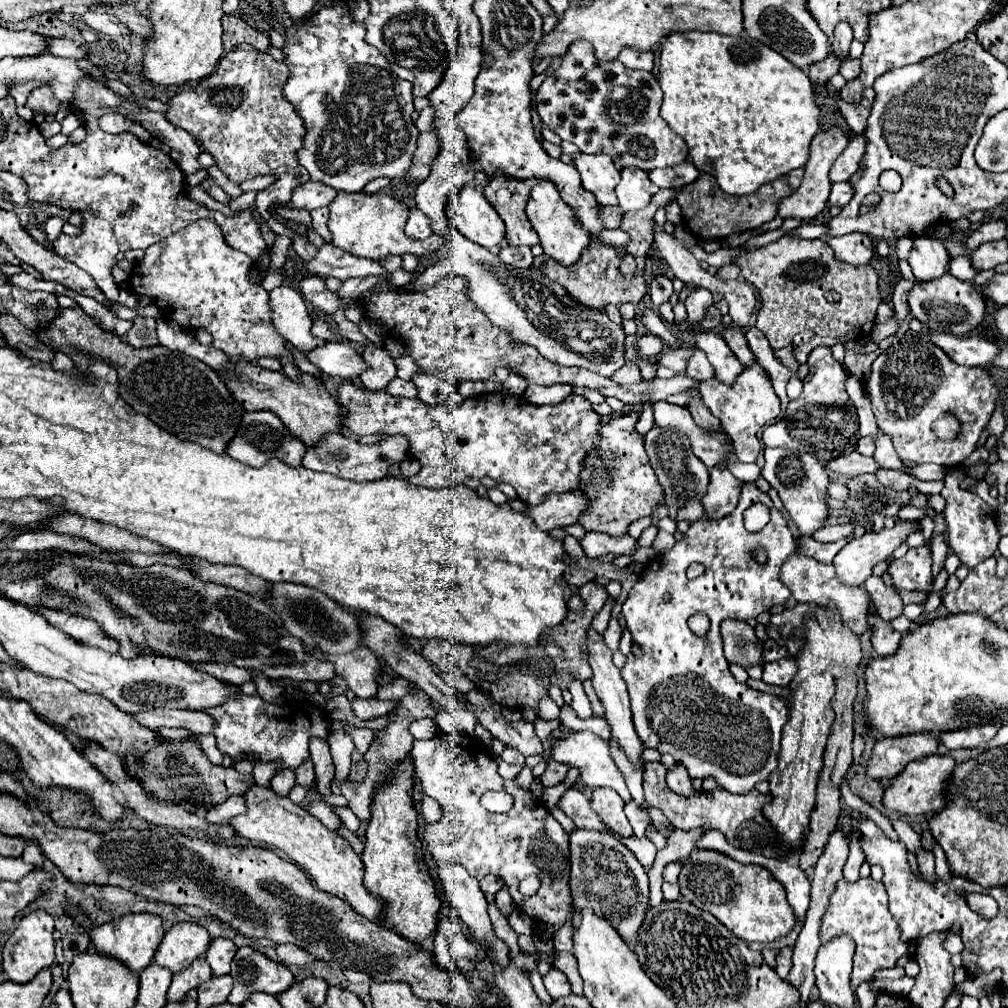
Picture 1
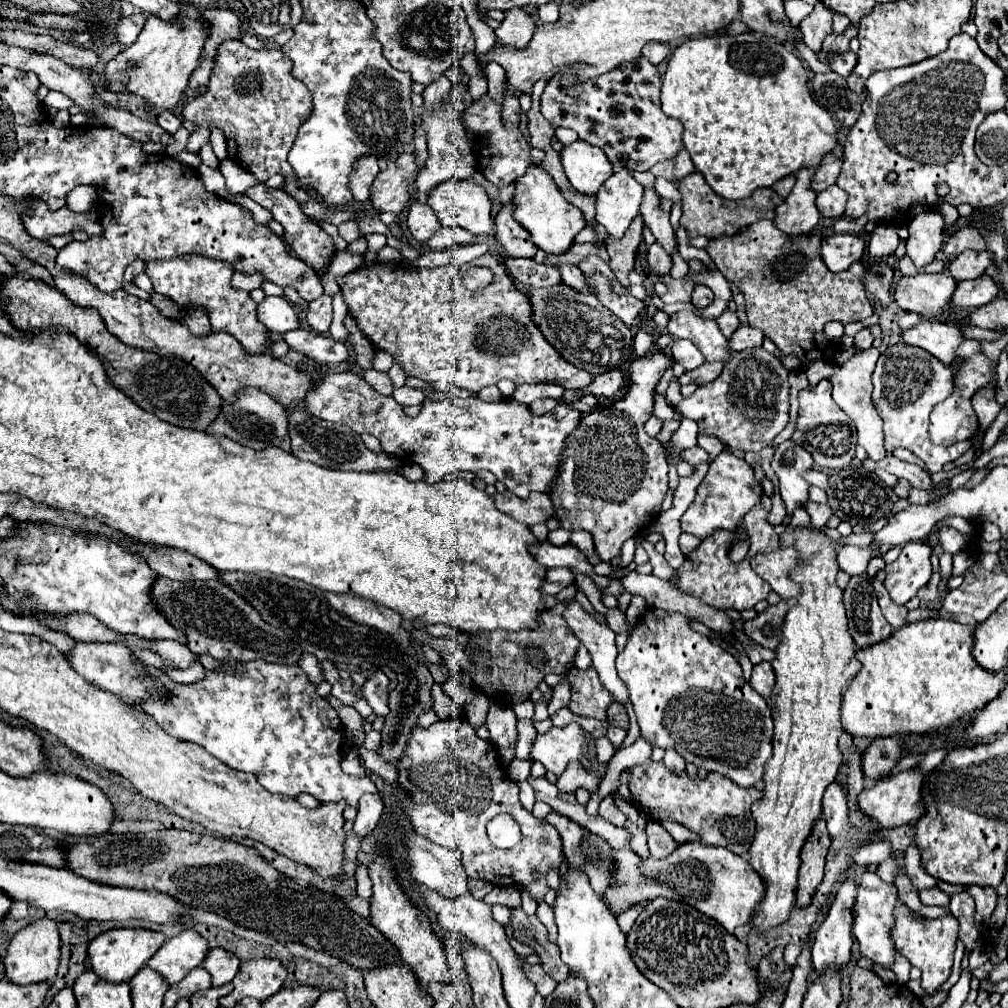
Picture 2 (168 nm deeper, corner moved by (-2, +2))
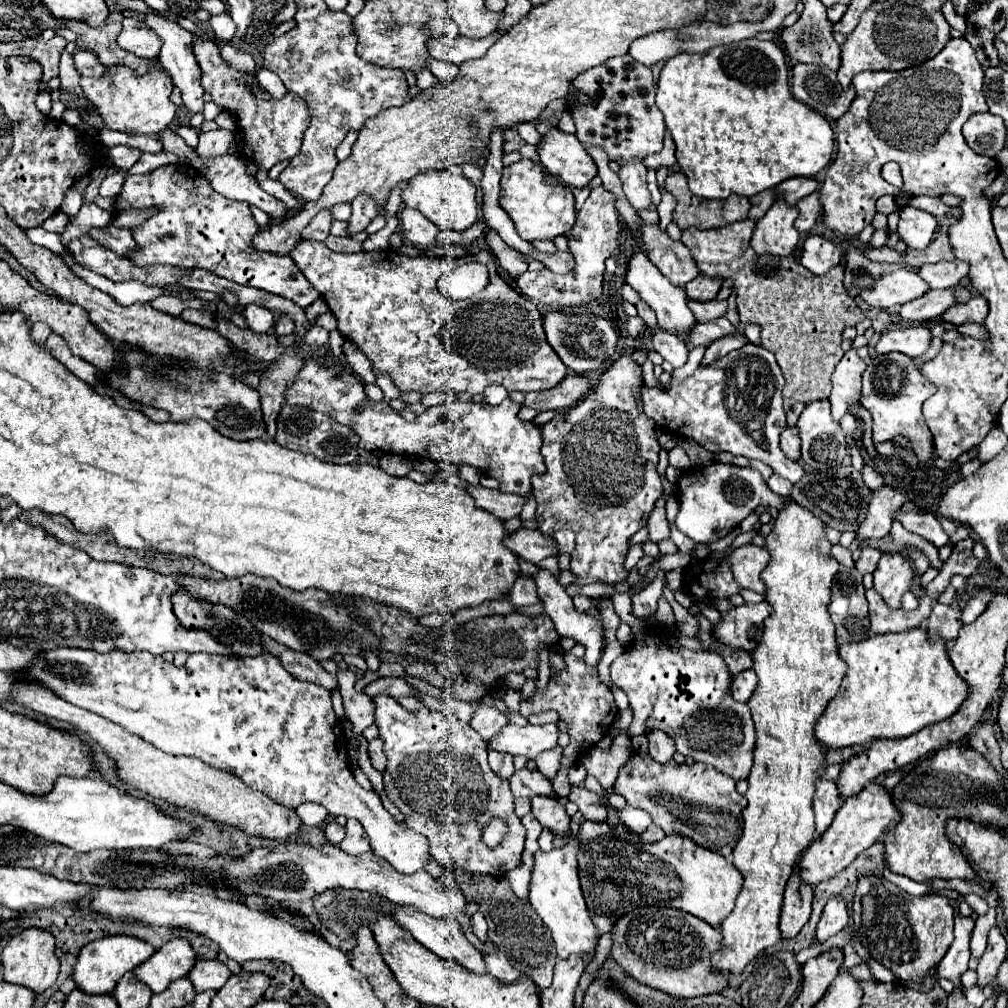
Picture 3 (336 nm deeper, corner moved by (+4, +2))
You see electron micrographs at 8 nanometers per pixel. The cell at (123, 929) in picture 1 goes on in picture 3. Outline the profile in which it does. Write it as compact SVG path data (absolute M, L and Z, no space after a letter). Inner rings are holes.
M108 935L102 939L96 939L82 947L78 953L78 961L74 967L74 981L76 985L86 993L112 993L118 979L126 973L136 969L140 963L144 963L148 957L154 955L154 947L142 939L130 937L130 935Z

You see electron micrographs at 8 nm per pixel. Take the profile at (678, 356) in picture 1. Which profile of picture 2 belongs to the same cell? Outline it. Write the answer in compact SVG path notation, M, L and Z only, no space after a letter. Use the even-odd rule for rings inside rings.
M658 351L632 361L630 385L626 395L616 403L608 403L592 413L586 413L580 419L580 425L574 429L574 433L570 433L570 439L566 439L566 447L562 447L558 475L550 485L550 499L554 499L554 507L558 507L556 519L560 521L560 527L568 531L576 529L588 531L594 539L594 551L600 557L600 561L612 561L614 557L620 557L622 543L638 535L640 531L648 529L656 521L662 501L666 497L668 459L658 439L646 435L644 423L652 417L654 389L672 361L674 359L670 355Z

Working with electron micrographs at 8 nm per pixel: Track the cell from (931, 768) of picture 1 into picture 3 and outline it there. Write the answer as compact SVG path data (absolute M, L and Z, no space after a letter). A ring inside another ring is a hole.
M878 783L866 785L858 795L852 795L844 801L844 805L836 811L832 825L826 833L816 839L802 857L802 879L810 885L818 885L834 875L838 875L844 867L848 867L858 853L880 841L888 829L892 829L900 821L900 811L892 805L890 791Z

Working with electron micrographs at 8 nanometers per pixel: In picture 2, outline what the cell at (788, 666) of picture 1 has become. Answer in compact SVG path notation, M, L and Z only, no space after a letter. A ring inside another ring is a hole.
M758 663L758 665L754 665L752 677L750 677L750 687L758 695L762 695L766 701L772 695L774 683L776 683L776 677L774 677L774 671L772 671L772 665L770 663Z

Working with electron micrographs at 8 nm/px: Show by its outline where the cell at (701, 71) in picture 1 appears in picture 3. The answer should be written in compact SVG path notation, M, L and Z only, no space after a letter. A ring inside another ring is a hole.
M742 39L736 43L728 43L728 45L718 45L712 47L710 51L704 53L678 53L672 59L666 61L666 65L660 71L660 79L658 79L658 91L656 91L656 105L658 109L664 113L666 119L666 127L676 143L676 159L680 169L686 173L688 177L688 185L690 191L698 197L704 199L728 199L732 193L736 195L744 195L744 197L752 197L764 189L776 187L778 183L782 183L784 179L790 177L816 177L832 159L832 151L834 151L834 131L830 127L830 123L816 111L812 111L808 105L800 103L798 99L794 99L794 95L790 93L790 85L788 85L788 63L786 63L786 55L782 51L782 47L774 41L760 41L760 39Z

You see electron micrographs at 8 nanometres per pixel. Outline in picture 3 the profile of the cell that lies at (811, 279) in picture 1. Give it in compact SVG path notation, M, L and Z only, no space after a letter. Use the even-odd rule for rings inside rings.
M752 219L736 221L732 225L720 227L720 229L688 229L682 233L684 245L692 251L698 267L702 273L710 277L722 277L732 279L736 301L738 301L738 313L742 325L758 325L762 329L762 347L772 351L776 355L776 361L784 373L786 387L784 397L792 397L798 401L816 401L826 399L830 395L830 375L836 367L836 363L842 359L844 351L840 347L842 331L846 327L854 327L864 319L862 309L856 305L856 301L848 295L848 291L842 285L844 279L844 265L832 267L826 275L814 275L808 269L804 269L794 255L788 257L776 257L776 255L756 255L750 247L750 237L756 223Z

